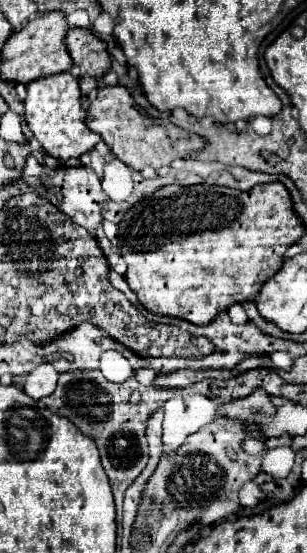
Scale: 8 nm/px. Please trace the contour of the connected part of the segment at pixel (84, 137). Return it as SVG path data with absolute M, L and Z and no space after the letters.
M61 72L61 74L39 78L27 84L25 120L33 136L39 140L39 144L49 156L61 158L61 160L79 158L81 154L93 150L97 142L101 142L101 136L87 128L85 116L87 116L87 108L81 102L79 78L75 74Z

